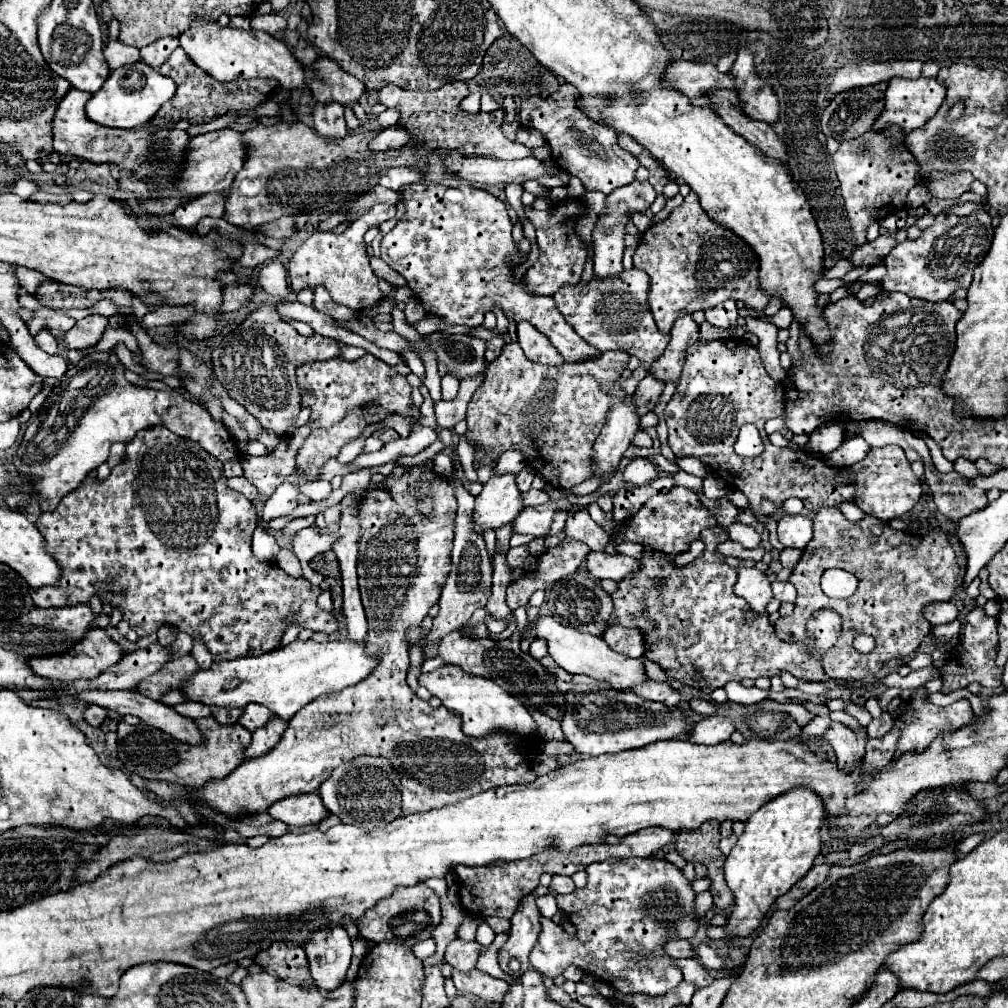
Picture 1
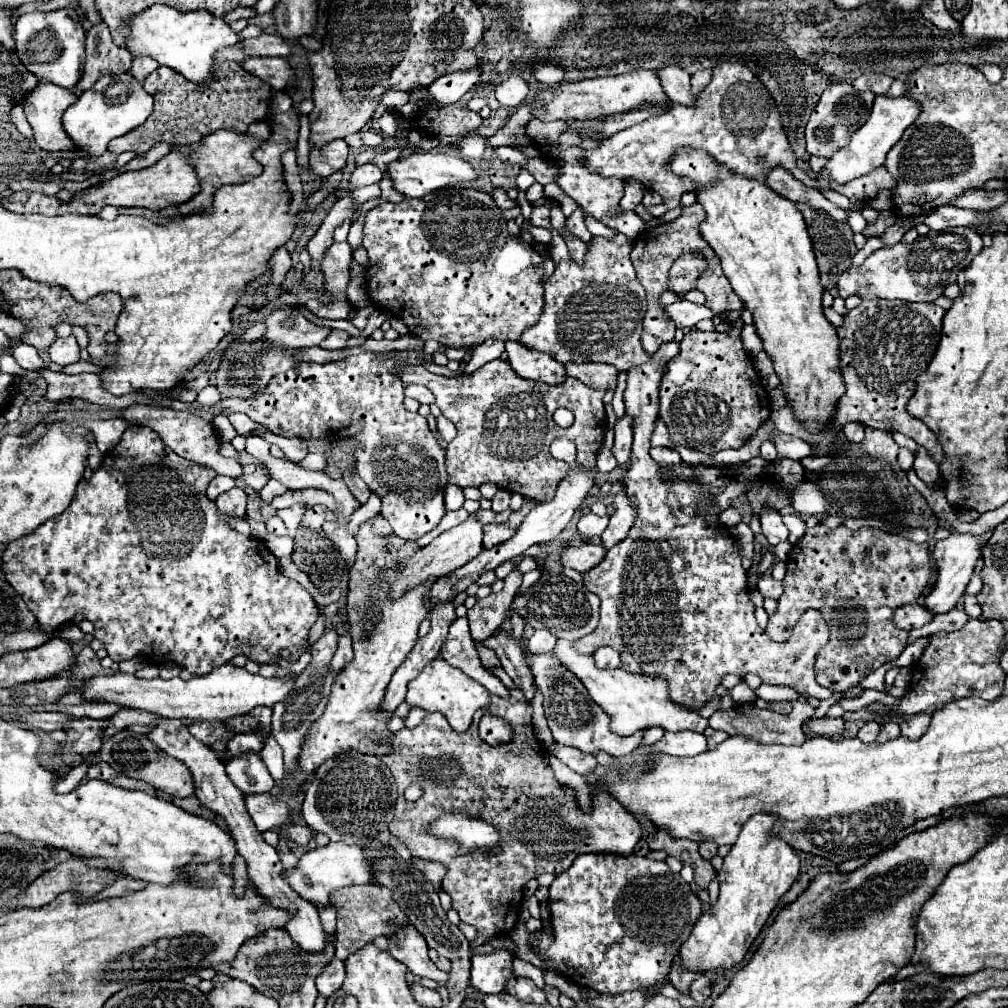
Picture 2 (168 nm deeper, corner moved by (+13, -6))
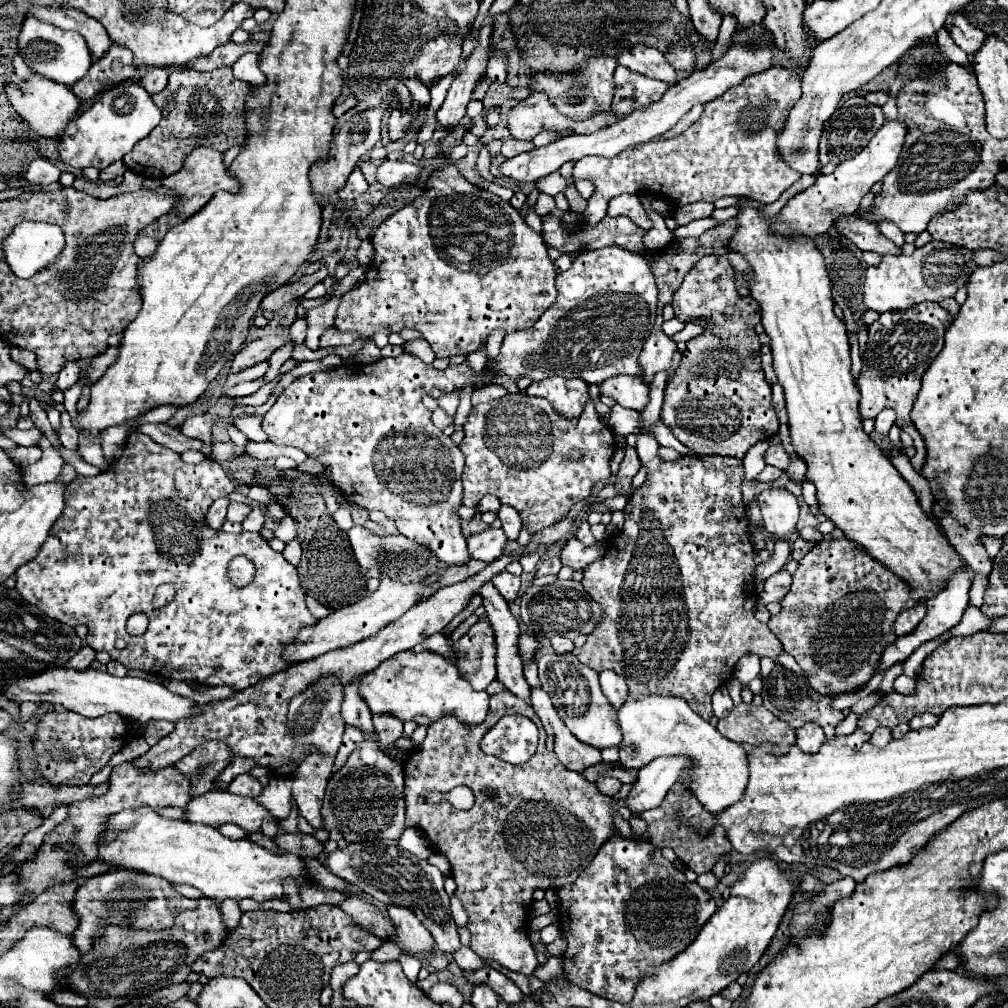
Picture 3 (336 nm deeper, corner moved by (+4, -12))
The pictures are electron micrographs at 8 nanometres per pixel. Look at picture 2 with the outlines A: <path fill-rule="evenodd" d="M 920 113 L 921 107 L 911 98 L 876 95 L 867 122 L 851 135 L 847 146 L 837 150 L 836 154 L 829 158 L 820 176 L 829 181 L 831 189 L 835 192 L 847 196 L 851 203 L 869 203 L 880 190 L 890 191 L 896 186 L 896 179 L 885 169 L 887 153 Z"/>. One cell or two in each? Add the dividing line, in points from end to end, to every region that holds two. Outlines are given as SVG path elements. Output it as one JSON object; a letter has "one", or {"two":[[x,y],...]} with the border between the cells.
{"A":{"two":[[884,165],[880,165],[868,173],[844,183],[838,183],[823,169]]}}

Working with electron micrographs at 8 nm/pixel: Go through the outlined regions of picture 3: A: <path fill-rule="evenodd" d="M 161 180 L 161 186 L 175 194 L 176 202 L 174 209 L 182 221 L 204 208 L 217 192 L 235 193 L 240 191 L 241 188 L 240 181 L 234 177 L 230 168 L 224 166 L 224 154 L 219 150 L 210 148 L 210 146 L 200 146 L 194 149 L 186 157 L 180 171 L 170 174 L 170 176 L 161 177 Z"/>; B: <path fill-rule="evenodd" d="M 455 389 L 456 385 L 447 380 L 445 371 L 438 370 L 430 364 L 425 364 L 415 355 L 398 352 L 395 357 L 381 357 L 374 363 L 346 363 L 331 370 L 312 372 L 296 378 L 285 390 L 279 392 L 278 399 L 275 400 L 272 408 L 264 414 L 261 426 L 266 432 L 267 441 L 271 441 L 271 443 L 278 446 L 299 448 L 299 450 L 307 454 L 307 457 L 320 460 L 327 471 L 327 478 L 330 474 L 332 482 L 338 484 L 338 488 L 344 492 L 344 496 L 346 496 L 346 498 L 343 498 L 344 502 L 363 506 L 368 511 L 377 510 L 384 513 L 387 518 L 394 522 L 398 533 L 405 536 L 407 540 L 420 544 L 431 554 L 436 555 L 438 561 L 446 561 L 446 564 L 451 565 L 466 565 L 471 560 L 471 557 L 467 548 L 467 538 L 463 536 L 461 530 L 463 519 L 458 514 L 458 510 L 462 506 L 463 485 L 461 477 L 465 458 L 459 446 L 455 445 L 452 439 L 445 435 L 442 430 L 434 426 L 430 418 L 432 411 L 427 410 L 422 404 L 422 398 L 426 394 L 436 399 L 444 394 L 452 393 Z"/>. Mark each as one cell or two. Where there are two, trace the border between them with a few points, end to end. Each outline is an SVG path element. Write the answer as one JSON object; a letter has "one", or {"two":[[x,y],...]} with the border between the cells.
{"A":"one","B":"one"}

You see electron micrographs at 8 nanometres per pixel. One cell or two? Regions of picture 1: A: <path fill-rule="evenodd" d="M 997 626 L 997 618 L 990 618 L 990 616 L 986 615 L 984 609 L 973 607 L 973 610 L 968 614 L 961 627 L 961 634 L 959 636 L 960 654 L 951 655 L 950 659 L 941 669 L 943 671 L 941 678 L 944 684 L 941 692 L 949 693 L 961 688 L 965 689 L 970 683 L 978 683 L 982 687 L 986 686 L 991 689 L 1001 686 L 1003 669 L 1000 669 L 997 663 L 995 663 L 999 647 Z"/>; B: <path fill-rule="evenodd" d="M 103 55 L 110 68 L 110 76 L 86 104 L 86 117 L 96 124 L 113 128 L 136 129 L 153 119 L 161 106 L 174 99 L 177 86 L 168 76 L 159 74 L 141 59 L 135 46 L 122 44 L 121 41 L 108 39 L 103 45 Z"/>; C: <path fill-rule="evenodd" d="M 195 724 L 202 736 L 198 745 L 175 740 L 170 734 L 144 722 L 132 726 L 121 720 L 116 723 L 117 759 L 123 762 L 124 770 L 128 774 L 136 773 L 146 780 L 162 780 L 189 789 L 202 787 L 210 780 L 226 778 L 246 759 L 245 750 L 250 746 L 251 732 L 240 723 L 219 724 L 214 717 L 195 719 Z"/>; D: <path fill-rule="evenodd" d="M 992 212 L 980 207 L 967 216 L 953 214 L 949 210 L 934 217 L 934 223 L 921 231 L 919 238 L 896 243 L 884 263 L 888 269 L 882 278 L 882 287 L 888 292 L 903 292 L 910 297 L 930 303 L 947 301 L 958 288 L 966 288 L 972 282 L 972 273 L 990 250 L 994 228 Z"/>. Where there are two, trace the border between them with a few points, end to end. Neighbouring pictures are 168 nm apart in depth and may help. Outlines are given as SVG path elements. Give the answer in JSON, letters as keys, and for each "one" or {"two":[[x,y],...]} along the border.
{"A":"one","B":{"two":[[141,59],[126,64],[111,70]]},"C":"one","D":"one"}

